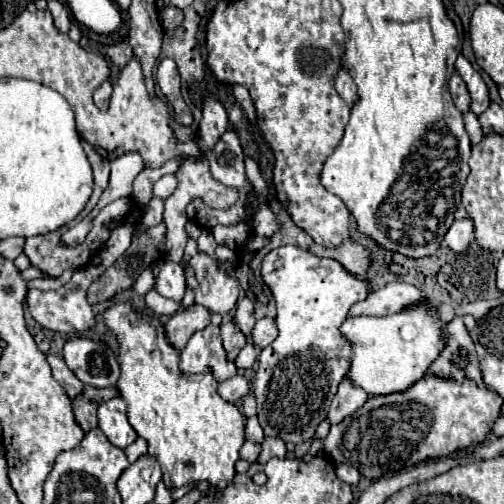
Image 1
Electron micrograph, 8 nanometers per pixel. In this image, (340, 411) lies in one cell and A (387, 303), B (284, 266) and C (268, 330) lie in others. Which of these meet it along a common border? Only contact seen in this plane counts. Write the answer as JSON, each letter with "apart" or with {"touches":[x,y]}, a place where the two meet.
{"A":"apart","B":{"touches":[334,396]},"C":"apart"}

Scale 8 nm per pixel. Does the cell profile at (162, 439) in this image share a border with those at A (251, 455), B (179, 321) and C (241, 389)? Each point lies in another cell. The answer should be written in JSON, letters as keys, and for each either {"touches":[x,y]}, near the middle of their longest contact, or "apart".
{"A":{"touches":[240,448]},"B":{"touches":[167,338]},"C":{"touches":[222,396]}}

